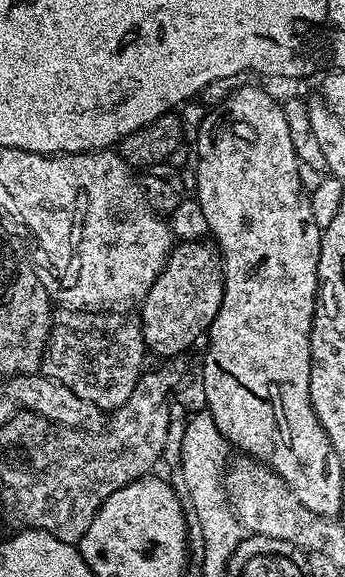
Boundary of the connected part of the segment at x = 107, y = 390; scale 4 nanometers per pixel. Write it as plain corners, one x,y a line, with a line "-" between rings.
59,308
52,317
41,372
104,413
121,408
141,378
147,354
139,320
124,315
120,311
95,313

